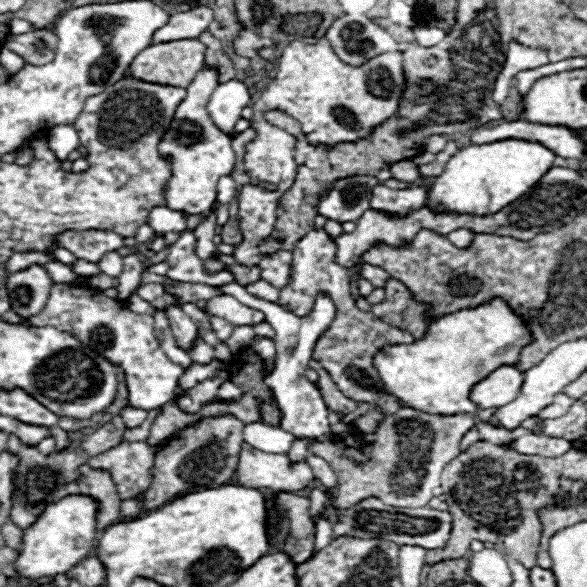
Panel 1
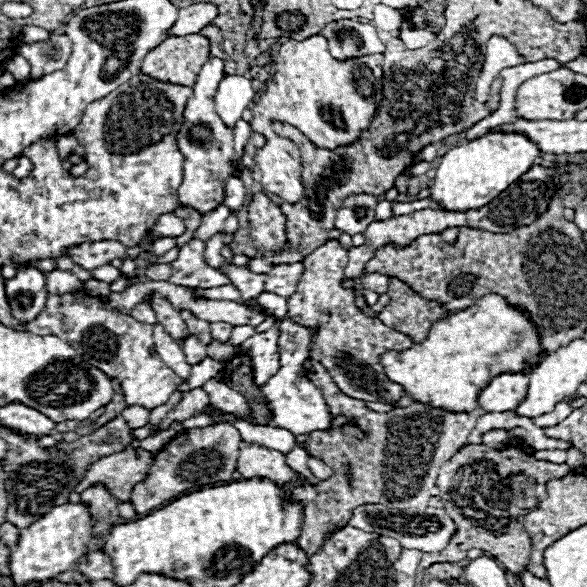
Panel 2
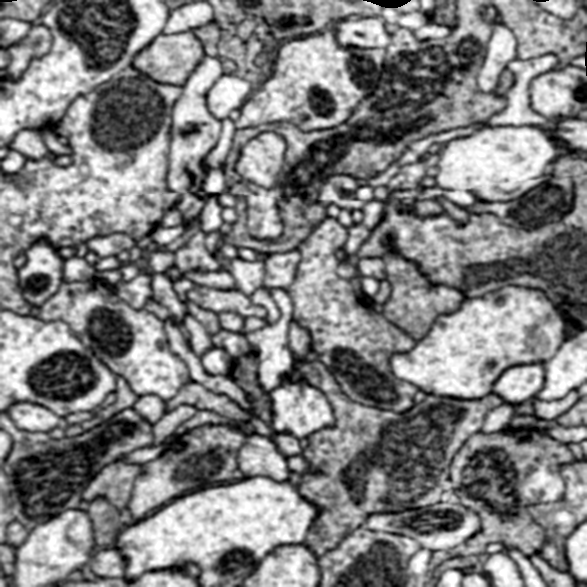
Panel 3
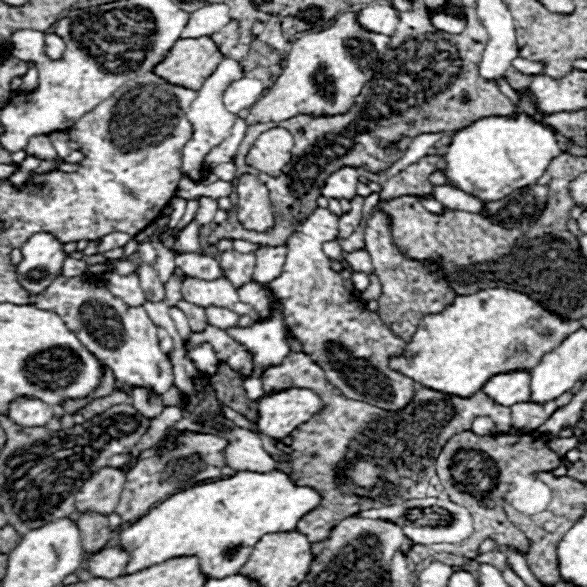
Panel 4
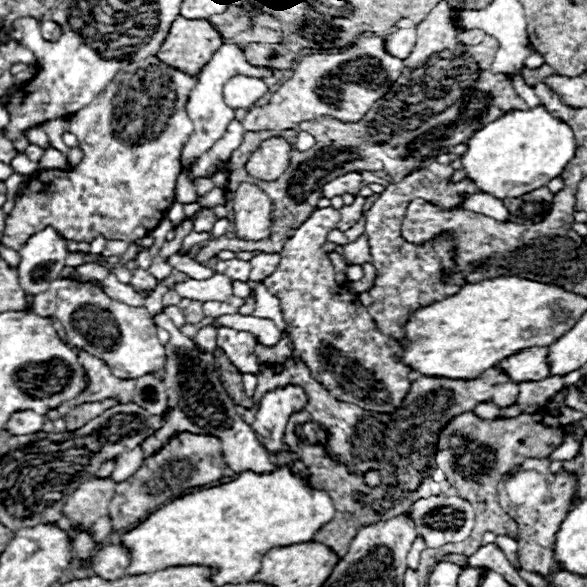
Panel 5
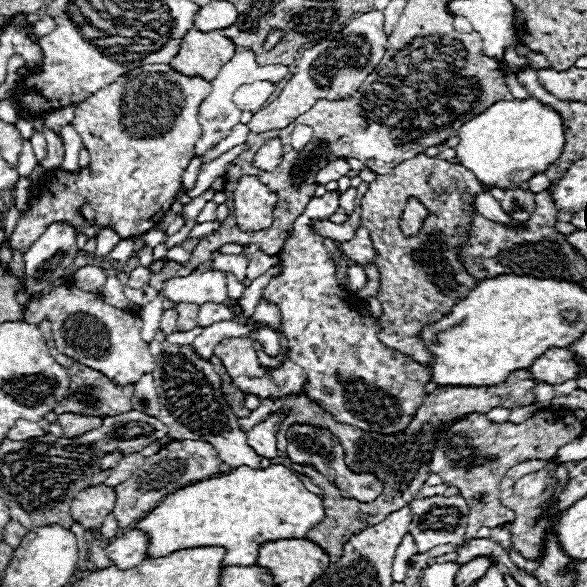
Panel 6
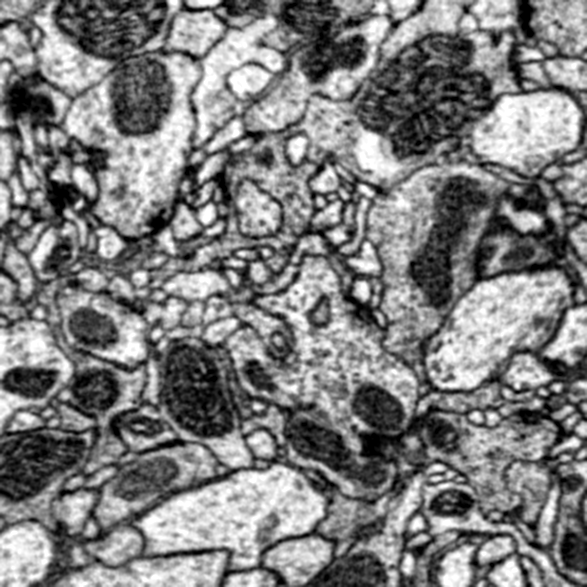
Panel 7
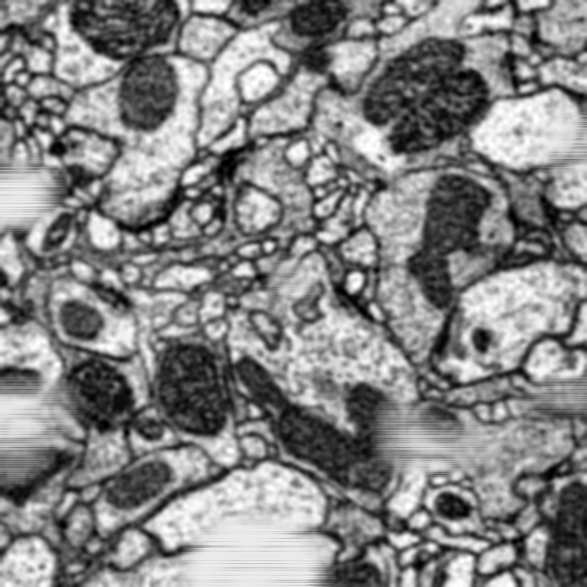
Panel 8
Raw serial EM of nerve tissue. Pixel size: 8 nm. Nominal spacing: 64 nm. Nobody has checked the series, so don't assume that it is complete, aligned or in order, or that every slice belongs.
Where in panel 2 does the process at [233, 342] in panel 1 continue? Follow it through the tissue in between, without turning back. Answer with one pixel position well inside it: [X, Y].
[242, 333]

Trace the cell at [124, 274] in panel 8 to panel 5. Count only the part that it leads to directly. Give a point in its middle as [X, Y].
[142, 280]

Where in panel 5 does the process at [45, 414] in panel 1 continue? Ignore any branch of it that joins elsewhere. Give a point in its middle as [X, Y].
[24, 422]

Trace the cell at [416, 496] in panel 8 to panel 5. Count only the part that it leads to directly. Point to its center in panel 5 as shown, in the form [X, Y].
[368, 583]

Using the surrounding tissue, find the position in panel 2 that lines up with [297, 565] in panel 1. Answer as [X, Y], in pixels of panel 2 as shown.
[302, 561]

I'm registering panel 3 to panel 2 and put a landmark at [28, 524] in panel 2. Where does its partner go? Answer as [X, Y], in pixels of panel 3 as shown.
[38, 524]

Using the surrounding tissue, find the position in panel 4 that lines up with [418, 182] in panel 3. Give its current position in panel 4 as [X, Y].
[421, 180]

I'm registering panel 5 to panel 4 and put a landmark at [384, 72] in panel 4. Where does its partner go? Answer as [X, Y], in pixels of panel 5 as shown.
[398, 95]

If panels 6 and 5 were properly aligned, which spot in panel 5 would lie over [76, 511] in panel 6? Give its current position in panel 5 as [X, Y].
[62, 515]

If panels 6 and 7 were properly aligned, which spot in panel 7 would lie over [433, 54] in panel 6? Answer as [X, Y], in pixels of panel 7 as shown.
[435, 56]

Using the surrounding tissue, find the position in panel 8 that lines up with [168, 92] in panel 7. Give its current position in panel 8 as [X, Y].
[173, 97]

